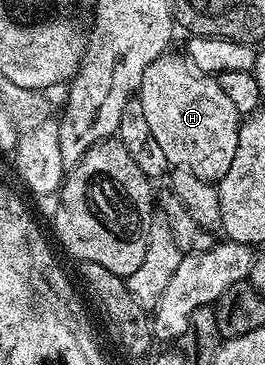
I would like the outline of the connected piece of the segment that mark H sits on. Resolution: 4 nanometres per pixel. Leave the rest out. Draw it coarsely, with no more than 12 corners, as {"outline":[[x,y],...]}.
{"outline":[[167,51],[138,98],[171,166],[215,184],[242,116],[217,78]]}

